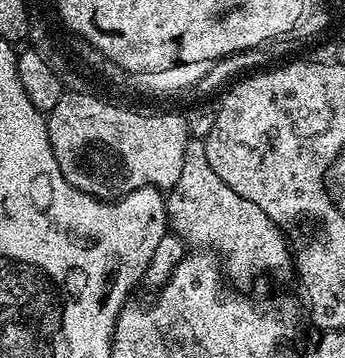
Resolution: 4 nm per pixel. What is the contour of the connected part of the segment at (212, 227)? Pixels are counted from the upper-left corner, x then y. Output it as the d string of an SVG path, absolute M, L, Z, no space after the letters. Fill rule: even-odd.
M189 136L186 143L186 159L182 163L182 175L178 175L178 183L174 183L172 189L167 190L166 200L168 202L168 224L171 232L182 237L193 250L211 251L216 254L227 280L232 281L252 281L255 277L260 277L263 273L284 273L293 268L294 253L288 250L288 241L284 238L284 233L277 222L262 211L250 199L242 199L234 187L230 187L210 167L210 162L206 160L208 146L201 138Z

